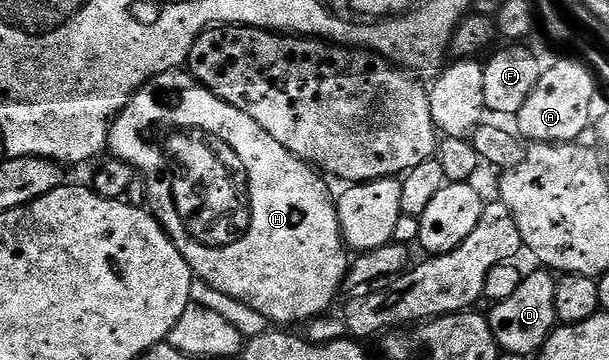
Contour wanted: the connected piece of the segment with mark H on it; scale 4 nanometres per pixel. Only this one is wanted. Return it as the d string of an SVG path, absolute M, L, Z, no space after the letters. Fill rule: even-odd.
M185 70L153 75L142 88L146 91L146 171L140 176L140 181L146 186L146 203L150 214L165 229L176 249L180 249L184 261L188 261L195 276L201 282L212 285L212 289L220 289L220 293L228 293L228 297L256 309L256 313L260 313L274 325L302 323L305 319L314 319L317 315L324 314L333 305L338 290L343 290L346 271L352 262L346 242L342 239L335 196L330 196L330 191L326 188L327 180L309 163L284 149L284 145L280 145L276 137L268 137L268 133L264 133L264 129L260 129L260 125L256 125L256 121L248 117L248 113L240 113L240 109L213 95L203 83Z

